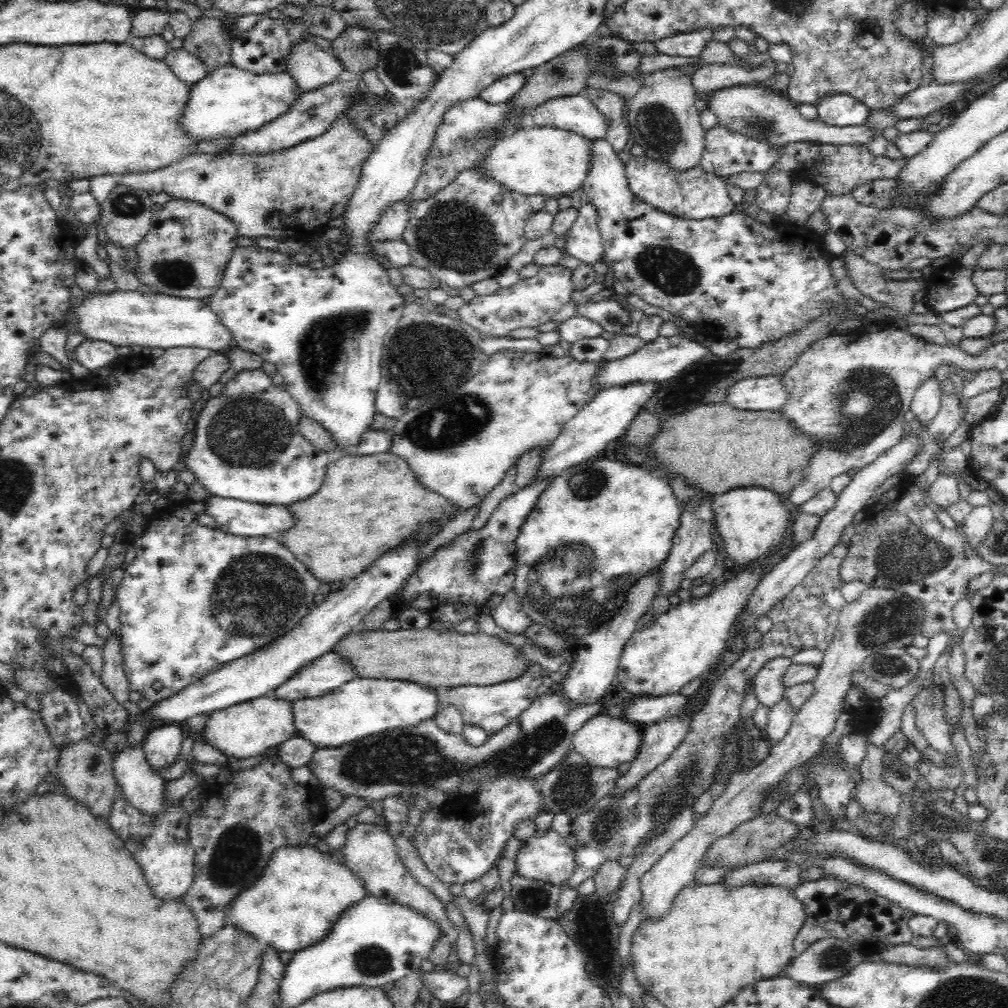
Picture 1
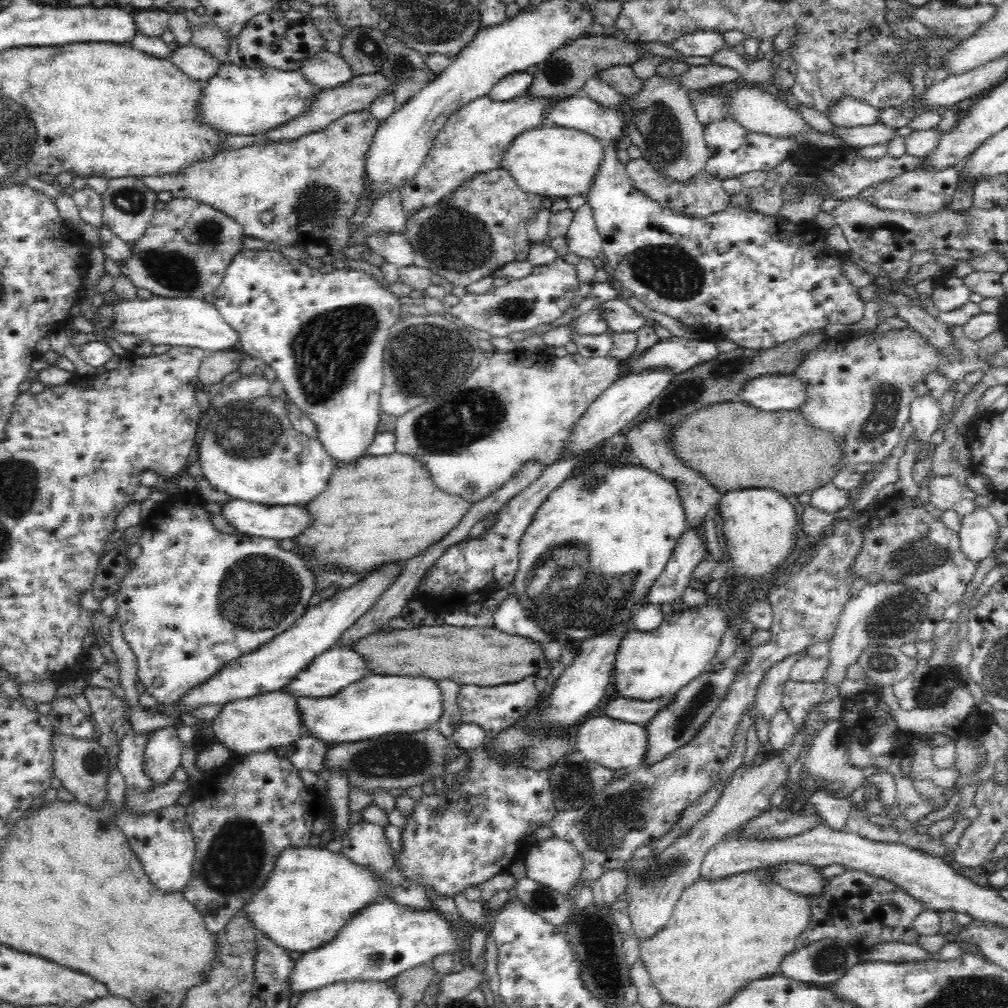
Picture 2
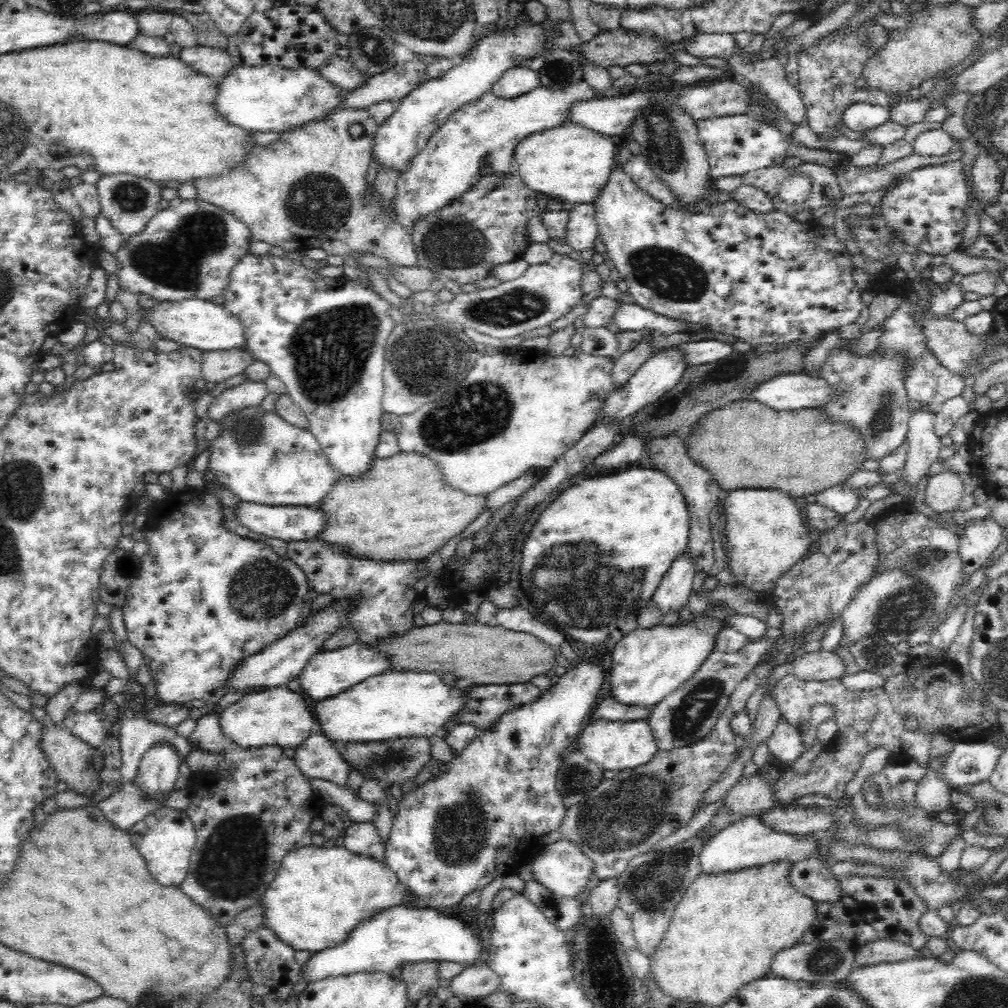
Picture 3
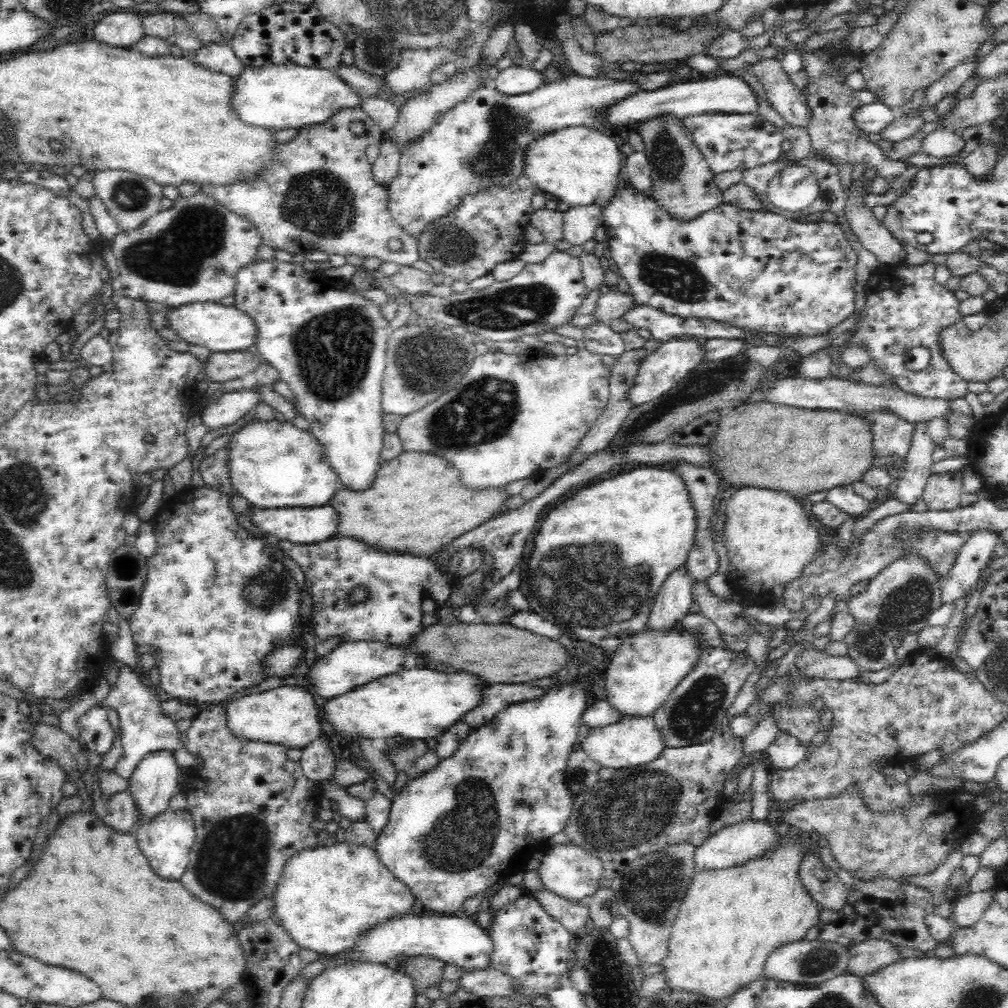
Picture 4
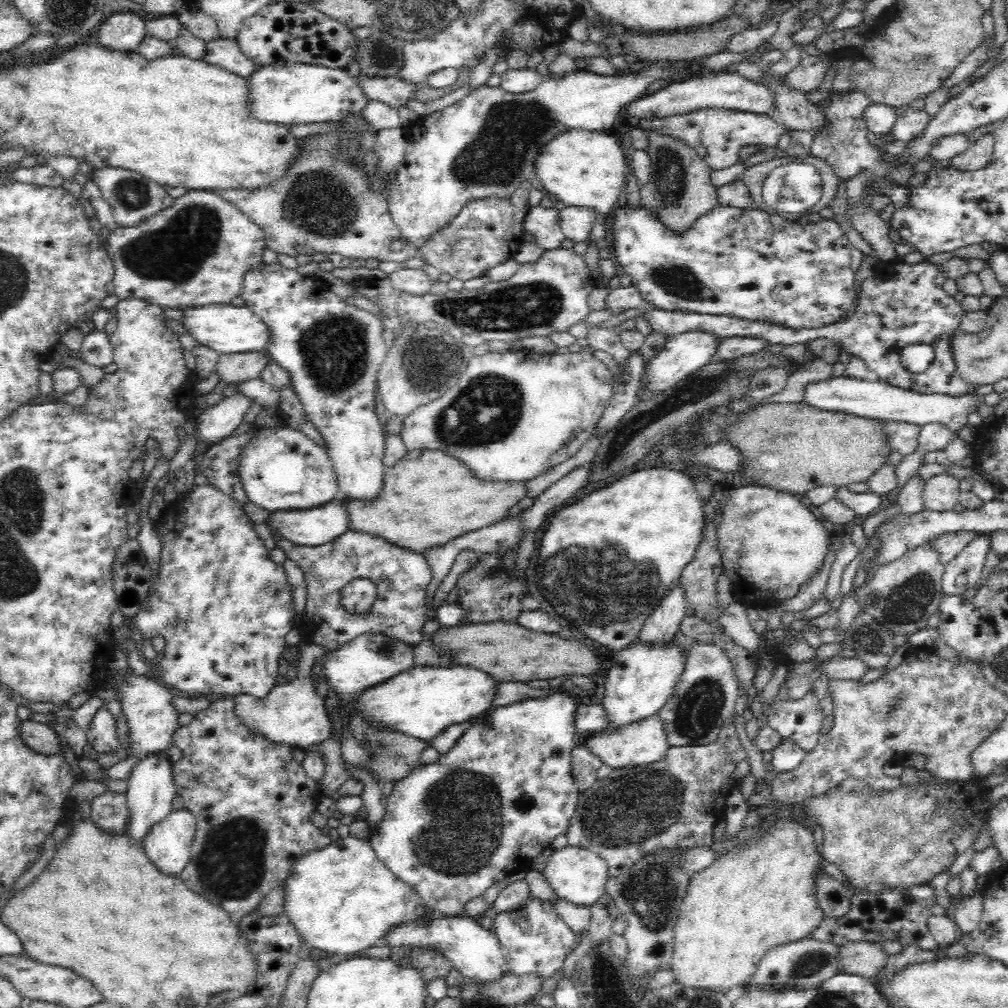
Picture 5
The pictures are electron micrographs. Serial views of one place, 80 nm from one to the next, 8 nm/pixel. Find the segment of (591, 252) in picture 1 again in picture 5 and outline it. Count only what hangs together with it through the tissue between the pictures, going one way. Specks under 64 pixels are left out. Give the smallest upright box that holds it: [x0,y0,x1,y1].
[559,206,599,243]

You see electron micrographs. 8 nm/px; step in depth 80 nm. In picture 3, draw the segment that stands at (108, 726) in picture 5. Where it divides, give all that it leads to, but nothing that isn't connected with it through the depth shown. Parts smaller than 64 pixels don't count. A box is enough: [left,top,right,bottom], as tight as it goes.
[62,706,108,748]

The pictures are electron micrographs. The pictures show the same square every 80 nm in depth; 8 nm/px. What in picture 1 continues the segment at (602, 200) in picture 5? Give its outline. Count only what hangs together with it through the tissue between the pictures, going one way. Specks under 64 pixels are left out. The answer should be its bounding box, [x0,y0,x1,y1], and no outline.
[474,123,591,197]

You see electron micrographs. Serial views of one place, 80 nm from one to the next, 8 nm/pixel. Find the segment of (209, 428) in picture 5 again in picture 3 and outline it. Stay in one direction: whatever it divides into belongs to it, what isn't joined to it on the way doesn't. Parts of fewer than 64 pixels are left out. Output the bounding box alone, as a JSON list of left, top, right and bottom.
[208,380,270,422]

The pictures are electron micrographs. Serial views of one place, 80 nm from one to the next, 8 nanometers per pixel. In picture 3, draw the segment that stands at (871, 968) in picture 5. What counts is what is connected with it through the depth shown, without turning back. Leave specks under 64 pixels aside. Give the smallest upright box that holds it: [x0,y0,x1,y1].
[855,940,920,966]

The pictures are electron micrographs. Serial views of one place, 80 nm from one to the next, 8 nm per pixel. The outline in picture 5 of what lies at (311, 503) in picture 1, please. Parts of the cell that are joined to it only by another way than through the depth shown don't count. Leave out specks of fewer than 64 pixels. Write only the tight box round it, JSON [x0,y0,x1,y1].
[345,449,526,554]

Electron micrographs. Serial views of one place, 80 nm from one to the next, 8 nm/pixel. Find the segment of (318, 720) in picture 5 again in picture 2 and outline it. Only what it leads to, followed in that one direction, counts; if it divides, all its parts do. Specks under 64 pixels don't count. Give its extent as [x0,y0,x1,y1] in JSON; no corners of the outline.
[212,691,306,755]

